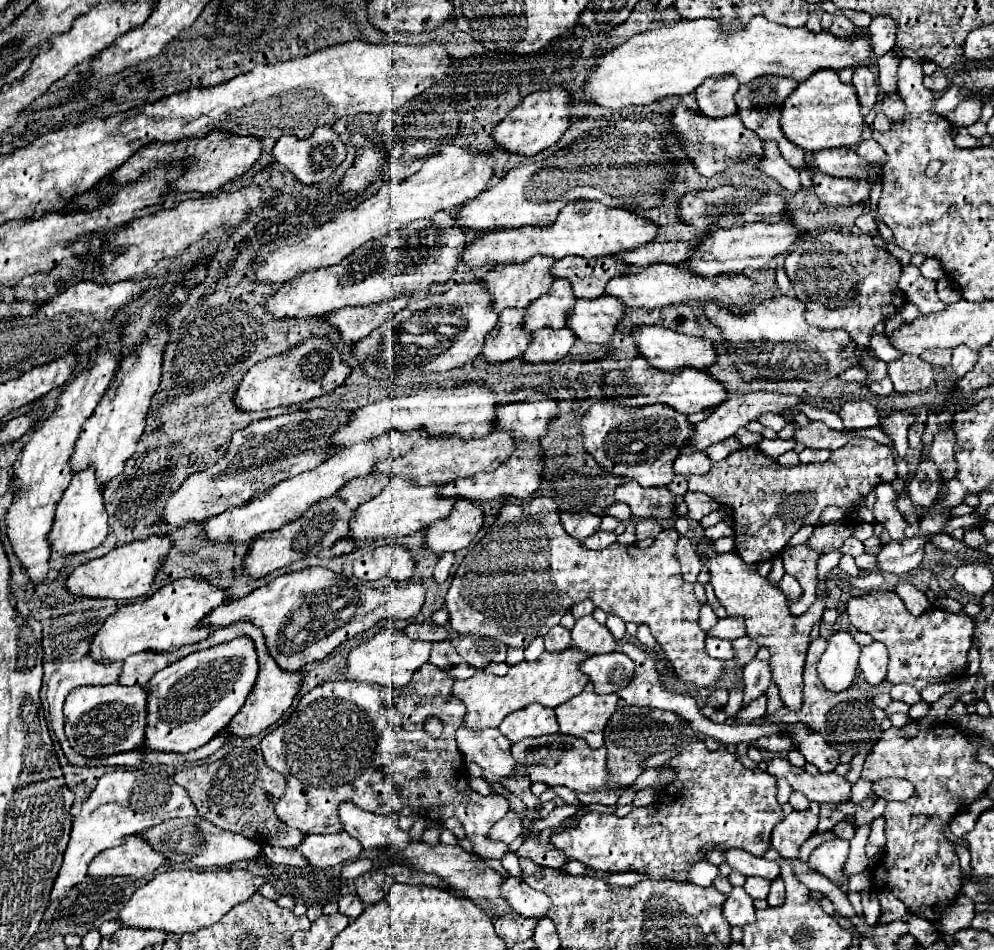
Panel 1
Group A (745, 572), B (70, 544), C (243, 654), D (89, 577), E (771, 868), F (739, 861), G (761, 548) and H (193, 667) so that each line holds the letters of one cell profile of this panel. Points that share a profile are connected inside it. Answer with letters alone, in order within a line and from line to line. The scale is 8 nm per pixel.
A
B
C H
D
E F
G

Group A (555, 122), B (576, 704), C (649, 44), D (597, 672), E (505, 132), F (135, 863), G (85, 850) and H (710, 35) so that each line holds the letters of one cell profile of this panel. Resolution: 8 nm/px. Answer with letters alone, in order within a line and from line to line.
A E
B
C H
D
F
G

